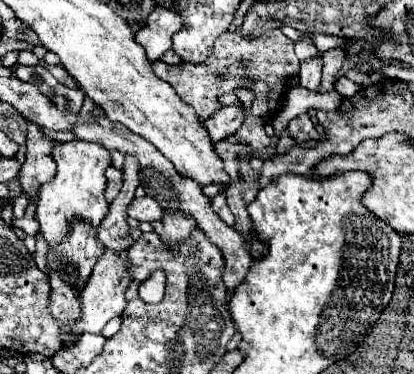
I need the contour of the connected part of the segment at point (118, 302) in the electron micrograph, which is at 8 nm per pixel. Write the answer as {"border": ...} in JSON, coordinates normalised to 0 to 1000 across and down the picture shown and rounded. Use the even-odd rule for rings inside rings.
{"border":[[[249,682],[229,714],[225,730],[210,751],[210,762],[200,767],[200,778],[191,783],[191,805],[196,805],[196,848],[186,858],[176,858],[167,869],[167,890],[191,901],[200,890],[244,890],[254,864],[283,842],[292,842],[297,821],[302,821],[302,767],[312,757],[312,735],[302,725],[302,682],[287,682],[287,693],[278,693],[278,682]]]}

